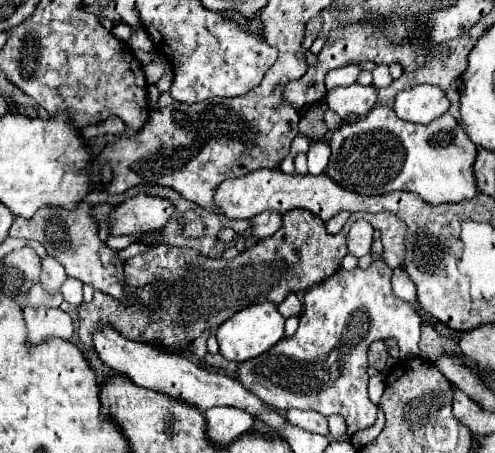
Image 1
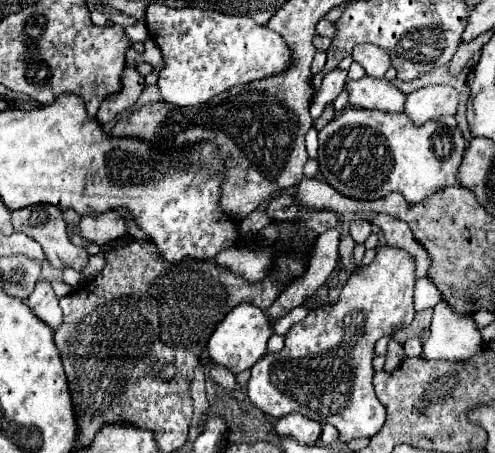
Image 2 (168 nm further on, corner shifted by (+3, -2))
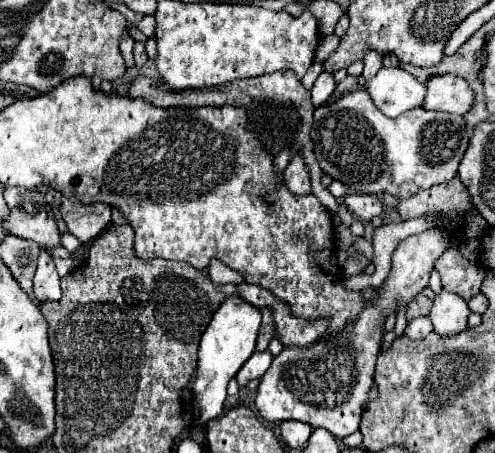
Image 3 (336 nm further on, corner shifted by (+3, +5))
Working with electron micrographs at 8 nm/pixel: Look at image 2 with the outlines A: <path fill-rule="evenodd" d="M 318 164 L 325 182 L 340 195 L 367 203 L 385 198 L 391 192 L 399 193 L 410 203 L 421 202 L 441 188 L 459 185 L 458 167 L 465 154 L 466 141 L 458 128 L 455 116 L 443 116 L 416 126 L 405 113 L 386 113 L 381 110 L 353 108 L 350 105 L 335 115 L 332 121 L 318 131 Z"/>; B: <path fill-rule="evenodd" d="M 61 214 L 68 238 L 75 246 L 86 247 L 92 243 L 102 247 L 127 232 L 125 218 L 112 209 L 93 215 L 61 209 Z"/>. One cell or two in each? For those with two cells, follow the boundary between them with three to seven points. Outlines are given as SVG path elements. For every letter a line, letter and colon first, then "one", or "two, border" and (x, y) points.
A: one
B: two, border (81, 215), (78, 223), (79, 234), (91, 242)

